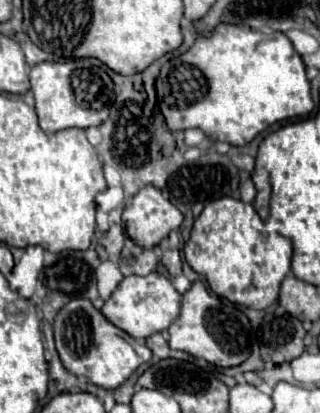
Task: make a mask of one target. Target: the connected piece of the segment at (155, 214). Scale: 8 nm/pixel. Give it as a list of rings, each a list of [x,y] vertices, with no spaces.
[[[144,186],[134,198],[132,204],[124,208],[122,222],[126,228],[126,234],[130,236],[132,242],[136,242],[142,248],[154,248],[158,246],[172,230],[176,230],[182,224],[182,214],[180,210],[162,196],[162,192],[154,186]]]

